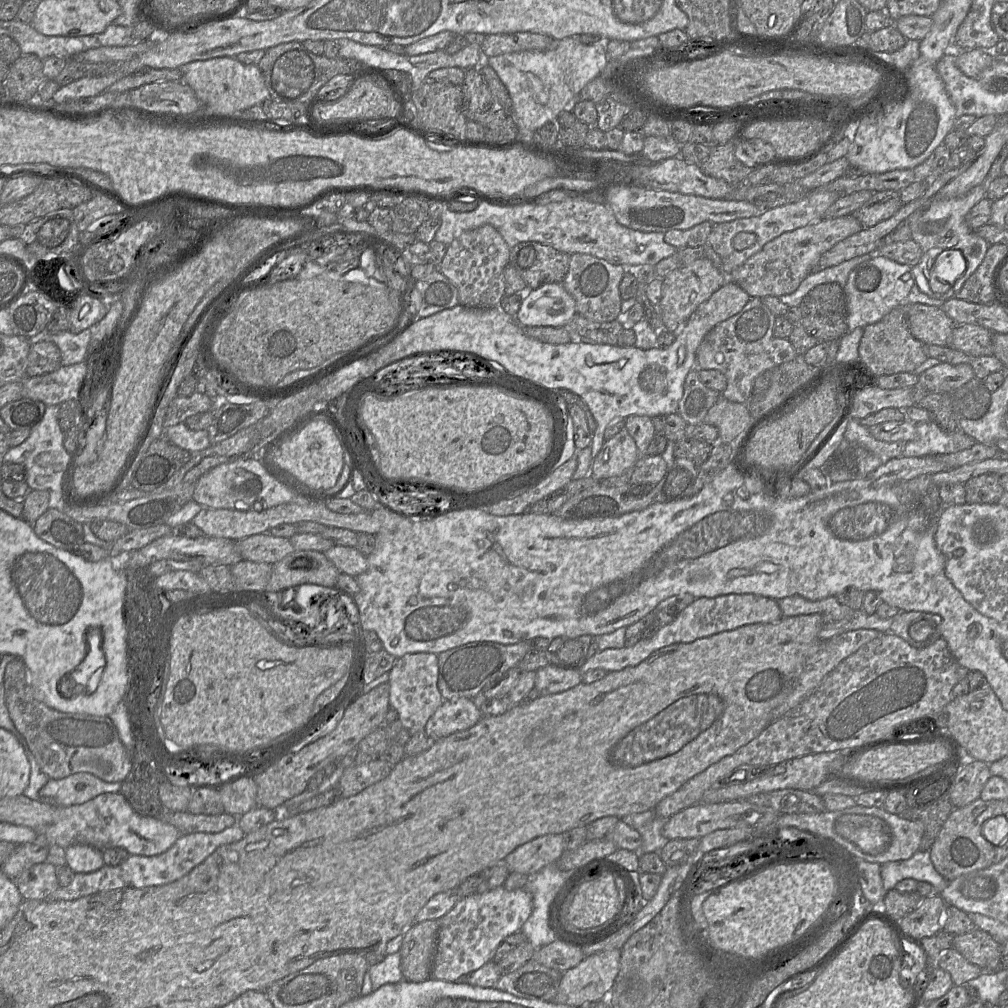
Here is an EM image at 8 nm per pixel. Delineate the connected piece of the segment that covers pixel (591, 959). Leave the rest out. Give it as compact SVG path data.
M621 949L604 950L586 956L575 967L562 973L555 1003L573 1007L583 1007L587 1003L606 999L614 985L619 971Z

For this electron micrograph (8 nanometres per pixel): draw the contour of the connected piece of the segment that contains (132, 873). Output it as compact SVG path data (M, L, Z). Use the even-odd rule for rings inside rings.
M237 824L217 833L197 832L181 834L168 850L159 855L129 855L128 858L119 865L109 866L104 864L104 866L94 872L75 873L72 881L68 885L63 887L59 886L47 899L75 900L83 896L104 891L124 888L146 888L169 884L187 875L218 847L238 842L244 836L245 833Z

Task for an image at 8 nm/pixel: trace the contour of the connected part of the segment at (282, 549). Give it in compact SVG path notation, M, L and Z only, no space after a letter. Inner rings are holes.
M265 532L238 540L237 551L243 560L275 564L295 549L289 538L275 537Z

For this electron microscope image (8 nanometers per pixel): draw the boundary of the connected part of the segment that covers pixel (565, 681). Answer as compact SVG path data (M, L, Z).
M547 665L536 671L534 688L542 696L566 691L581 682L579 668Z

